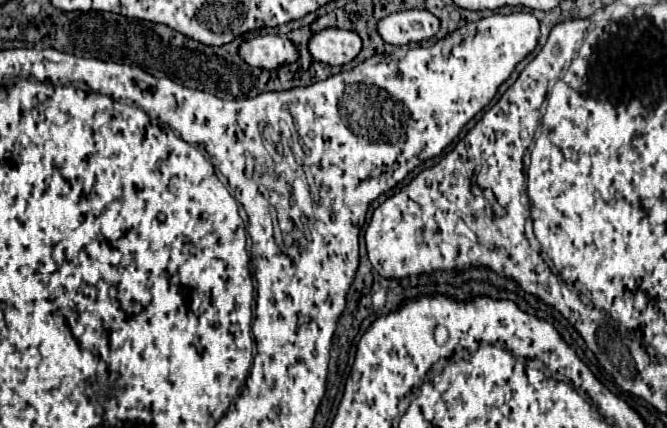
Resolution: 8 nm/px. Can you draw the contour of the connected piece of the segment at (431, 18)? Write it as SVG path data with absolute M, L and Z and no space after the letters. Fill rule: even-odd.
M404 10L388 14L376 24L378 34L388 44L410 44L432 38L438 32L438 18L428 10Z

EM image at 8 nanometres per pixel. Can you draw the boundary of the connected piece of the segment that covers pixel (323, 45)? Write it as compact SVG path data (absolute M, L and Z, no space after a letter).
M324 28L312 34L308 42L308 50L314 60L330 64L330 66L344 66L356 58L362 48L362 40L352 30L340 28Z

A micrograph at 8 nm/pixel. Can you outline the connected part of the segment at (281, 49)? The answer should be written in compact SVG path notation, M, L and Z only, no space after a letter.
M278 34L248 38L240 44L238 54L246 64L266 68L266 70L274 70L282 64L290 64L298 56L296 48L290 42L282 40Z

